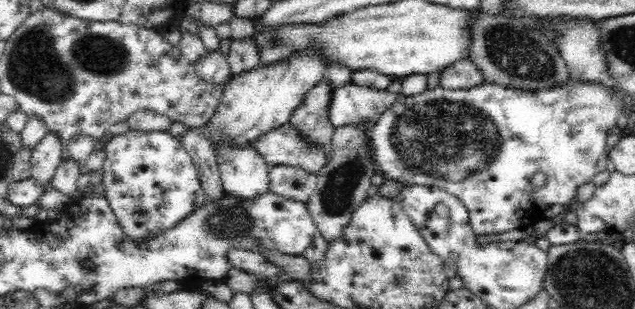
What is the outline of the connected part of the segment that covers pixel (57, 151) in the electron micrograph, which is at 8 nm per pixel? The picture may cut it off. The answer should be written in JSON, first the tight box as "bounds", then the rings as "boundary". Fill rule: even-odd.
{"bounds":[31,132,64,183],"boundary":[[[48,132],[43,140],[40,140],[31,154],[31,177],[36,182],[50,183],[54,176],[54,168],[62,160],[64,144],[58,135]]]}

